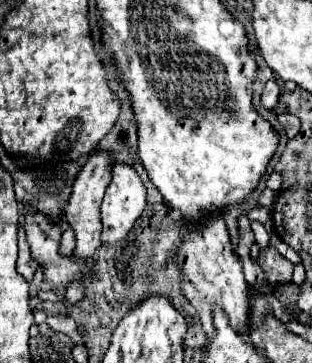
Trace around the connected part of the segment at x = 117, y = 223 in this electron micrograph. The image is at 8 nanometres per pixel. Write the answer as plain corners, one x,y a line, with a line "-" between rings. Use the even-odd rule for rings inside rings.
115,162
113,180
107,186
101,204
101,244
117,244
133,230
135,220
145,210
145,186
139,174
121,162

